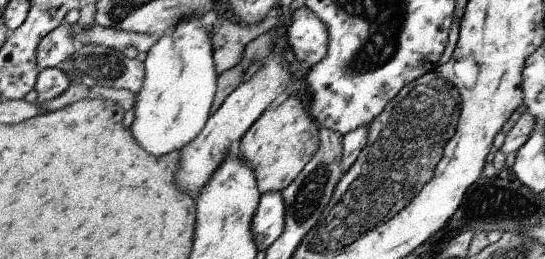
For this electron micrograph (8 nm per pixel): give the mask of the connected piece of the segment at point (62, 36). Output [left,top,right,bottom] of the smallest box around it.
[35,21,76,71]

